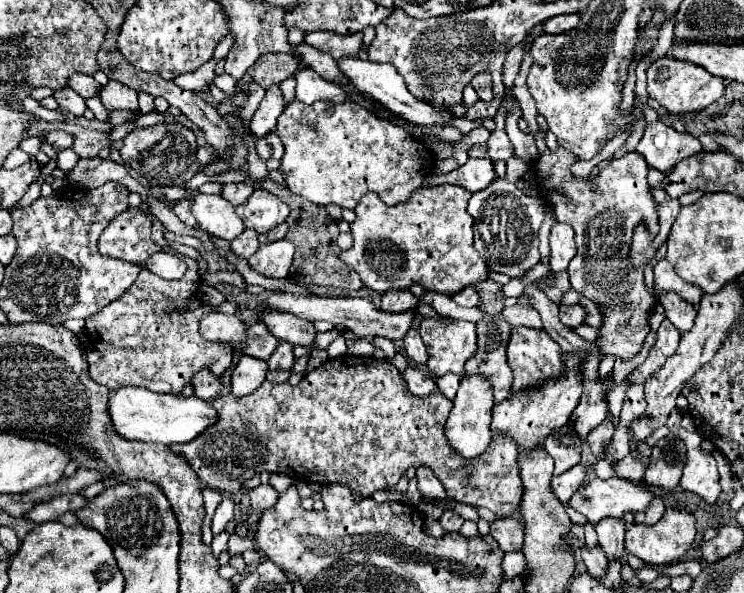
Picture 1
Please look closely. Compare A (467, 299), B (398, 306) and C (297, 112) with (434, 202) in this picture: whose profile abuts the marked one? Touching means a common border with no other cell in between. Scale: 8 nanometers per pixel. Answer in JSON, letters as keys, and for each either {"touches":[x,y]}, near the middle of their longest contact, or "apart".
{"A":{"touches":[461,290]},"B":{"touches":[396,288]},"C":{"touches":[383,200]}}

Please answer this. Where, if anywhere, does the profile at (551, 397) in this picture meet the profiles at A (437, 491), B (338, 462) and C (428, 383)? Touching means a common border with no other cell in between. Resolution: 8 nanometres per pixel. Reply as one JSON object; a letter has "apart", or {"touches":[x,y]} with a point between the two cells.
{"A":"apart","B":{"touches":[509,437]},"C":"apart"}

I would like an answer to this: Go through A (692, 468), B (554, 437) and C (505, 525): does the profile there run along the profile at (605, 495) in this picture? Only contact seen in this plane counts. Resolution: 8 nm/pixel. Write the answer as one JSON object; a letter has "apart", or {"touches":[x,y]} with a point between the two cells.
{"A":"apart","B":"apart","C":"apart"}

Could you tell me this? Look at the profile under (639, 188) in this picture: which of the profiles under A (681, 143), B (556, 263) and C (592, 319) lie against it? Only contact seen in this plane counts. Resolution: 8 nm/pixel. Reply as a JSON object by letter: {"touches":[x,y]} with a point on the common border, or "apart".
{"A":{"touches":[643,158]},"B":{"touches":[574,238]},"C":{"touches":[596,306]}}

